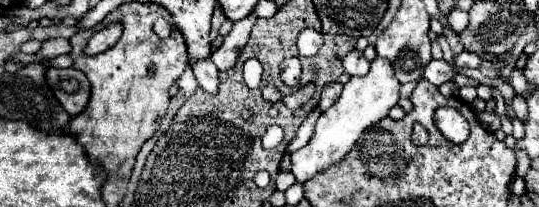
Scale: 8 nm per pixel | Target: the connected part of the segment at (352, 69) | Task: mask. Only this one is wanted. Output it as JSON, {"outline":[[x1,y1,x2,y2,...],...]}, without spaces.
{"outline":[[353,50,345,56,343,60,343,68,349,76,365,76,369,72,369,60,365,60,363,52]]}

